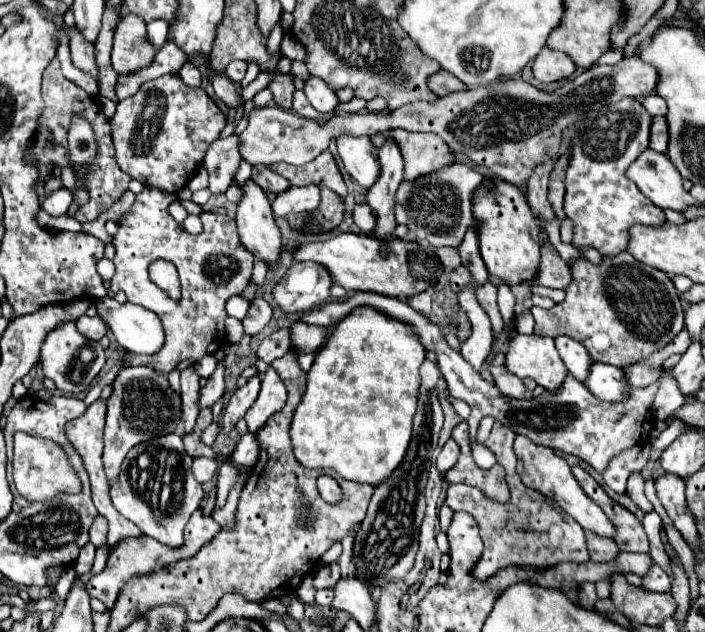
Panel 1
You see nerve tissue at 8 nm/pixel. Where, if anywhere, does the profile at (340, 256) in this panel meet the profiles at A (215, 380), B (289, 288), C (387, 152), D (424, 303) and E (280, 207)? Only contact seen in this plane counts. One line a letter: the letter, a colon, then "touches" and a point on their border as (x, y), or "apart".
A: apart
B: touches (321, 265)
C: touches (381, 240)
D: touches (418, 293)
E: apart

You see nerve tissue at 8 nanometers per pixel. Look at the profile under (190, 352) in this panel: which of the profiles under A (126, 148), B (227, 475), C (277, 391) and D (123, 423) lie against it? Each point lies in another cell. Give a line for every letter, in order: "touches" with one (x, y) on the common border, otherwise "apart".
A: touches (160, 189)
B: apart
C: apart
D: touches (148, 366)

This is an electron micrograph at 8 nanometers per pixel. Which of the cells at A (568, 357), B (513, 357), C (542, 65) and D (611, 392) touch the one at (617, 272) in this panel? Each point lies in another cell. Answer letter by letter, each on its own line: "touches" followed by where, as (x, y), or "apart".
A: touches (579, 343)
B: touches (543, 336)
C: apart
D: touches (608, 364)

